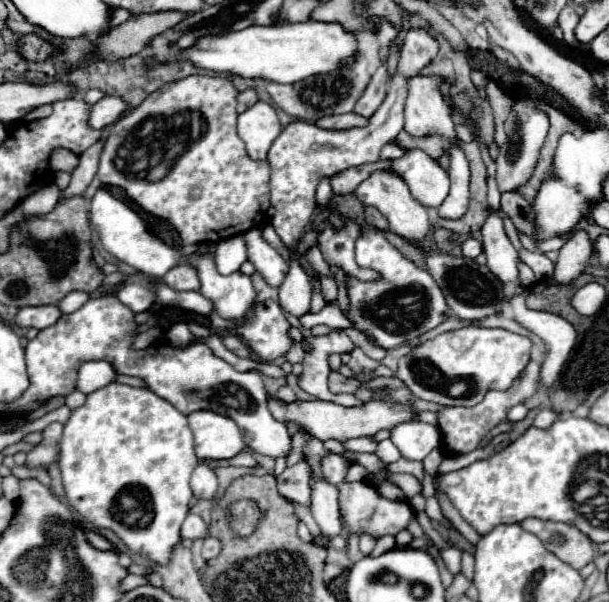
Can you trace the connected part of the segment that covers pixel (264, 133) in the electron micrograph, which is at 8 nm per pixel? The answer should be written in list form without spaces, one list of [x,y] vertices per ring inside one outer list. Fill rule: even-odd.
[[[257,101],[251,109],[239,115],[237,133],[247,145],[247,153],[255,161],[265,161],[269,147],[281,133],[281,123],[269,103]]]

